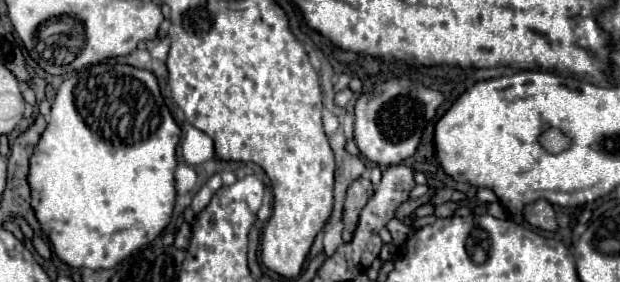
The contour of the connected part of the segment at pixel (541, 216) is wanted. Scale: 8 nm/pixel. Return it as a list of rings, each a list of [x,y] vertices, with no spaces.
[[[535,200],[533,204],[527,204],[523,208],[523,218],[541,230],[557,230],[555,210],[547,200]]]

